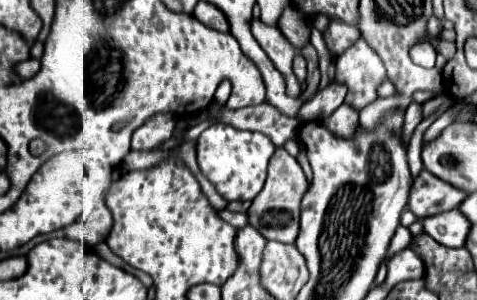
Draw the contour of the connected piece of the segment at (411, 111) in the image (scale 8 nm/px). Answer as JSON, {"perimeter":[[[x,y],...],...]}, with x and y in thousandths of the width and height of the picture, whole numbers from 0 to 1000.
{"perimeter":[[[866,337],[866,343],[853,357],[853,370],[849,370],[849,417],[845,417],[845,463],[849,463],[849,477],[857,477],[857,457],[862,457],[866,430],[883,410],[883,397],[887,397],[887,383],[883,383],[883,350]]]}

